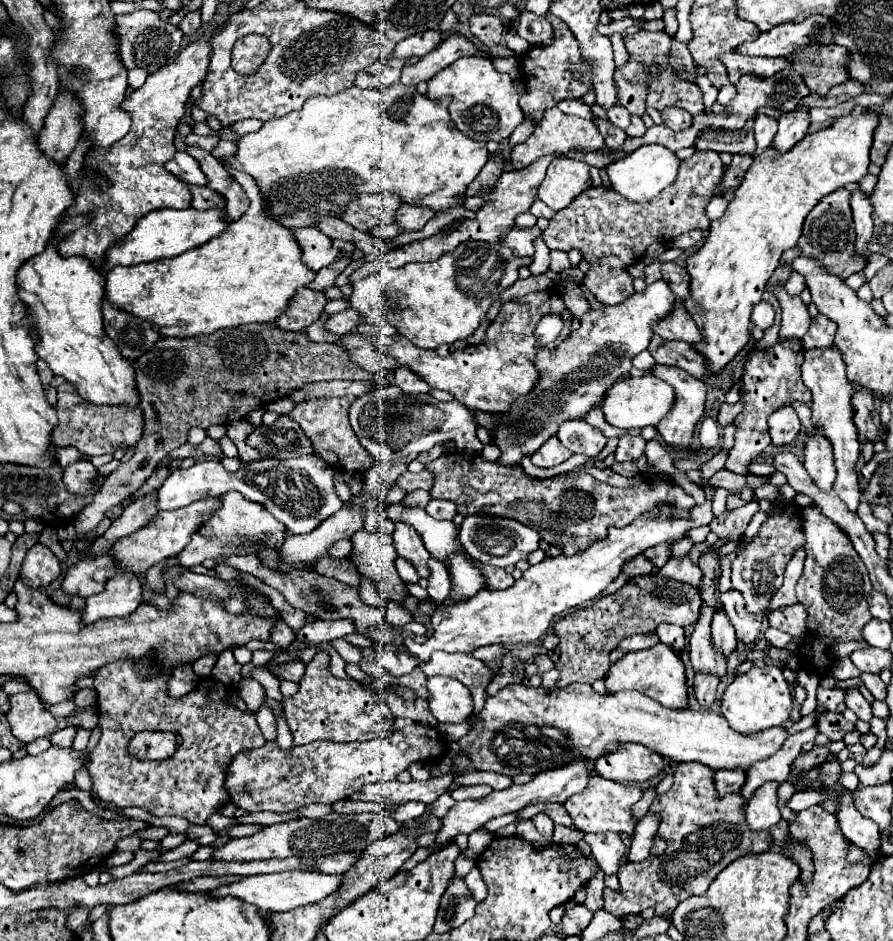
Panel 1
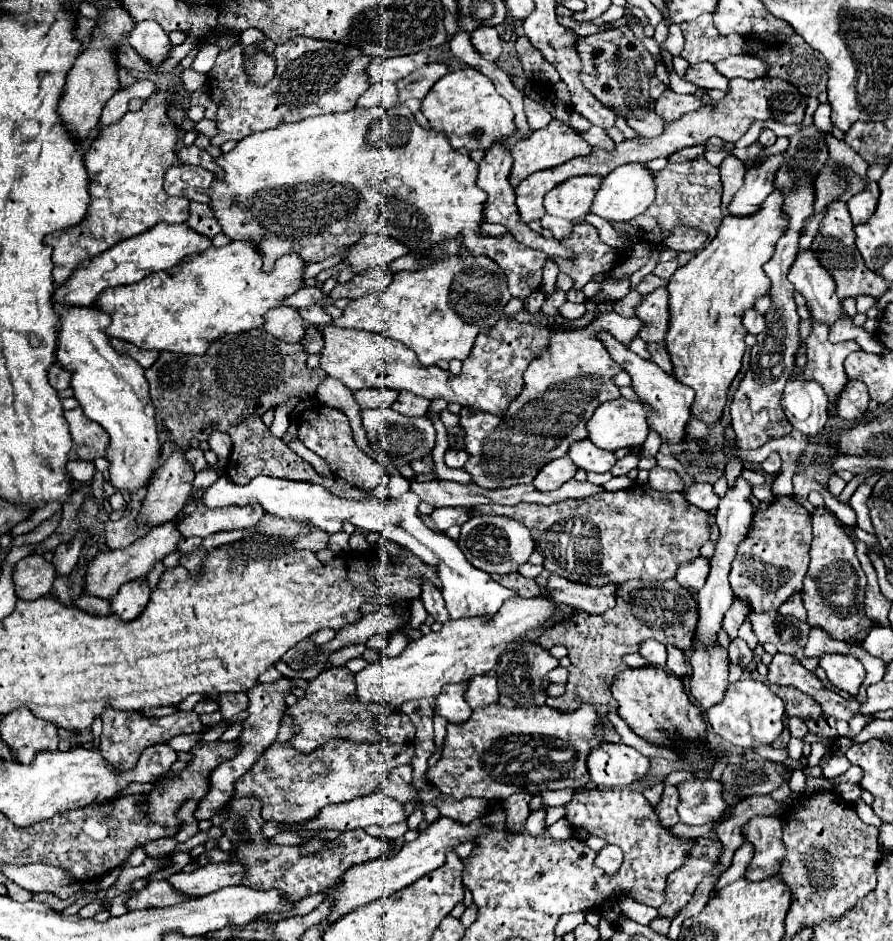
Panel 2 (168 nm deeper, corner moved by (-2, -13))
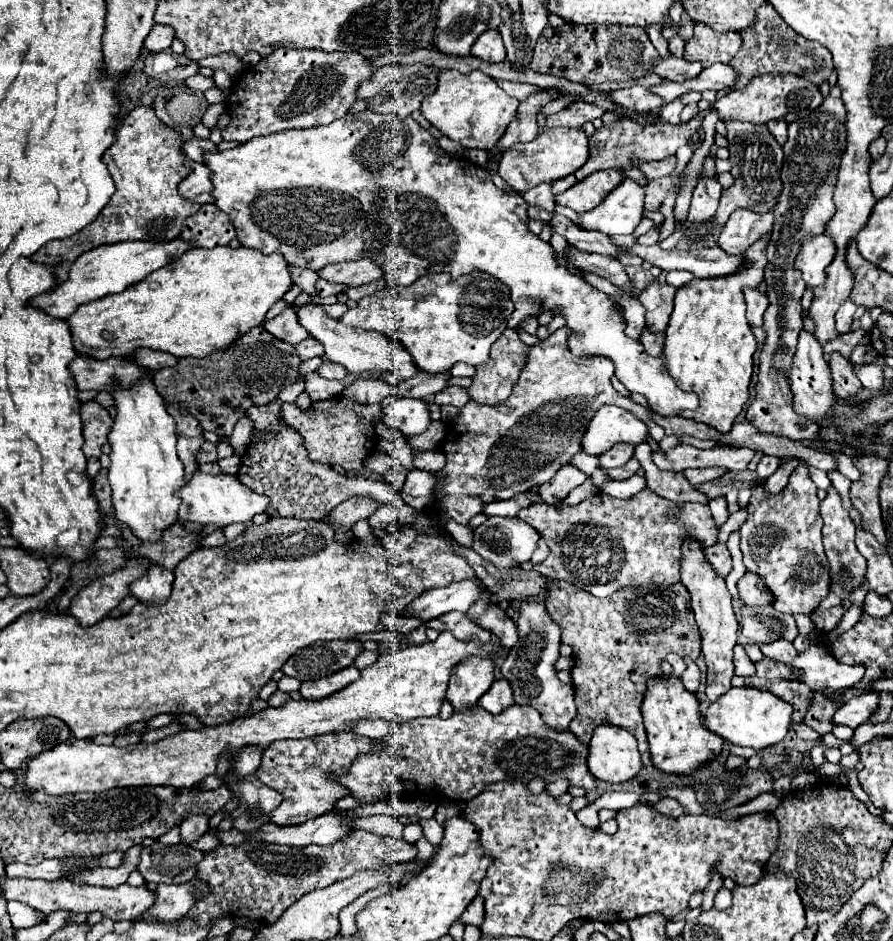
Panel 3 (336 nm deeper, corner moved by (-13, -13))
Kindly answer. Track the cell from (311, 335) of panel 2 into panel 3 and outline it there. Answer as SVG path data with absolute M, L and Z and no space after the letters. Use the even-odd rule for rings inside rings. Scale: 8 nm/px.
M307 337L305 341L301 341L297 345L297 353L305 361L305 359L311 359L311 357L319 357L323 353L323 349L321 349L321 343L315 337Z

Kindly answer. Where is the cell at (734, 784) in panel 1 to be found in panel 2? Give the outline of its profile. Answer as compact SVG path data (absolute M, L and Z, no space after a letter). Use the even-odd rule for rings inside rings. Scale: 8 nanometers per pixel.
M714 779L710 781L684 781L678 783L678 817L686 825L704 825L716 821L720 813L726 811L726 801L722 797L722 785Z

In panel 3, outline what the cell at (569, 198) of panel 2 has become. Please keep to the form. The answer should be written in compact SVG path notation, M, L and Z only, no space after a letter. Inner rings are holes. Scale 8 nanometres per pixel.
M617 169L597 171L585 177L583 181L579 181L577 185L573 185L571 189L567 189L565 193L557 195L555 201L561 207L569 207L577 213L585 213L597 207L621 181L623 181L623 175Z

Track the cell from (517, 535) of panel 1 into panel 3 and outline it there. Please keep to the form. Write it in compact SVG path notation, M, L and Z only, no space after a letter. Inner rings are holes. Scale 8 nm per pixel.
M489 517L485 523L473 529L471 549L479 553L485 561L493 563L495 567L519 567L521 563L531 559L539 539L541 539L539 531L529 523L521 521L519 517Z

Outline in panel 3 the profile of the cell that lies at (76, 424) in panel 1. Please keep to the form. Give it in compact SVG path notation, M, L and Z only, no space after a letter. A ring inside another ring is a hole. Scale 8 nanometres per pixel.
M87 401L81 405L81 419L83 419L83 437L85 437L83 453L87 459L99 457L101 447L107 443L111 415L99 403Z

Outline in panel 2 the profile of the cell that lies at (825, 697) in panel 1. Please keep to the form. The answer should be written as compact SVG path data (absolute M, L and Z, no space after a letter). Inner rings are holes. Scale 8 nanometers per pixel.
M776 687L774 693L778 697L782 697L782 701L786 705L786 719L790 719L790 717L810 719L810 717L820 717L822 715L822 707L818 703L814 703L810 697L806 697L804 693L800 693L798 689Z

